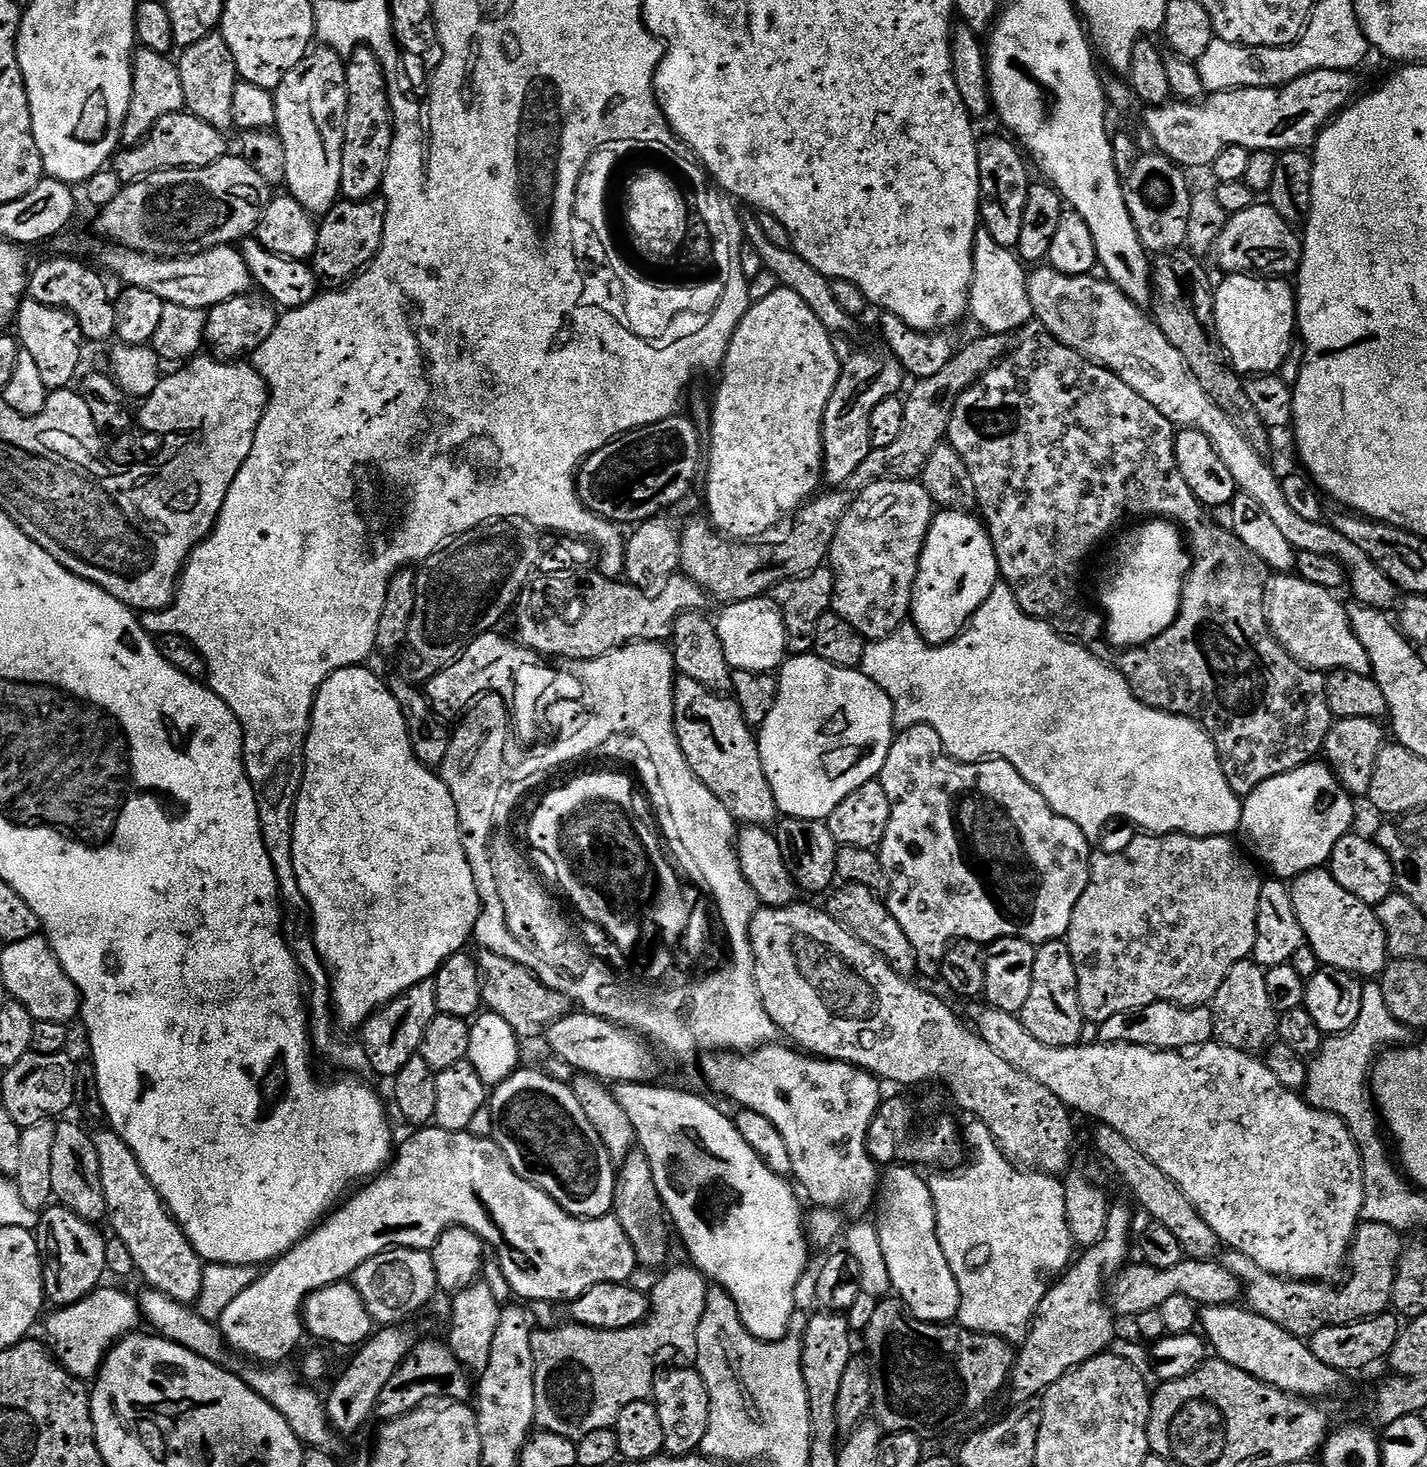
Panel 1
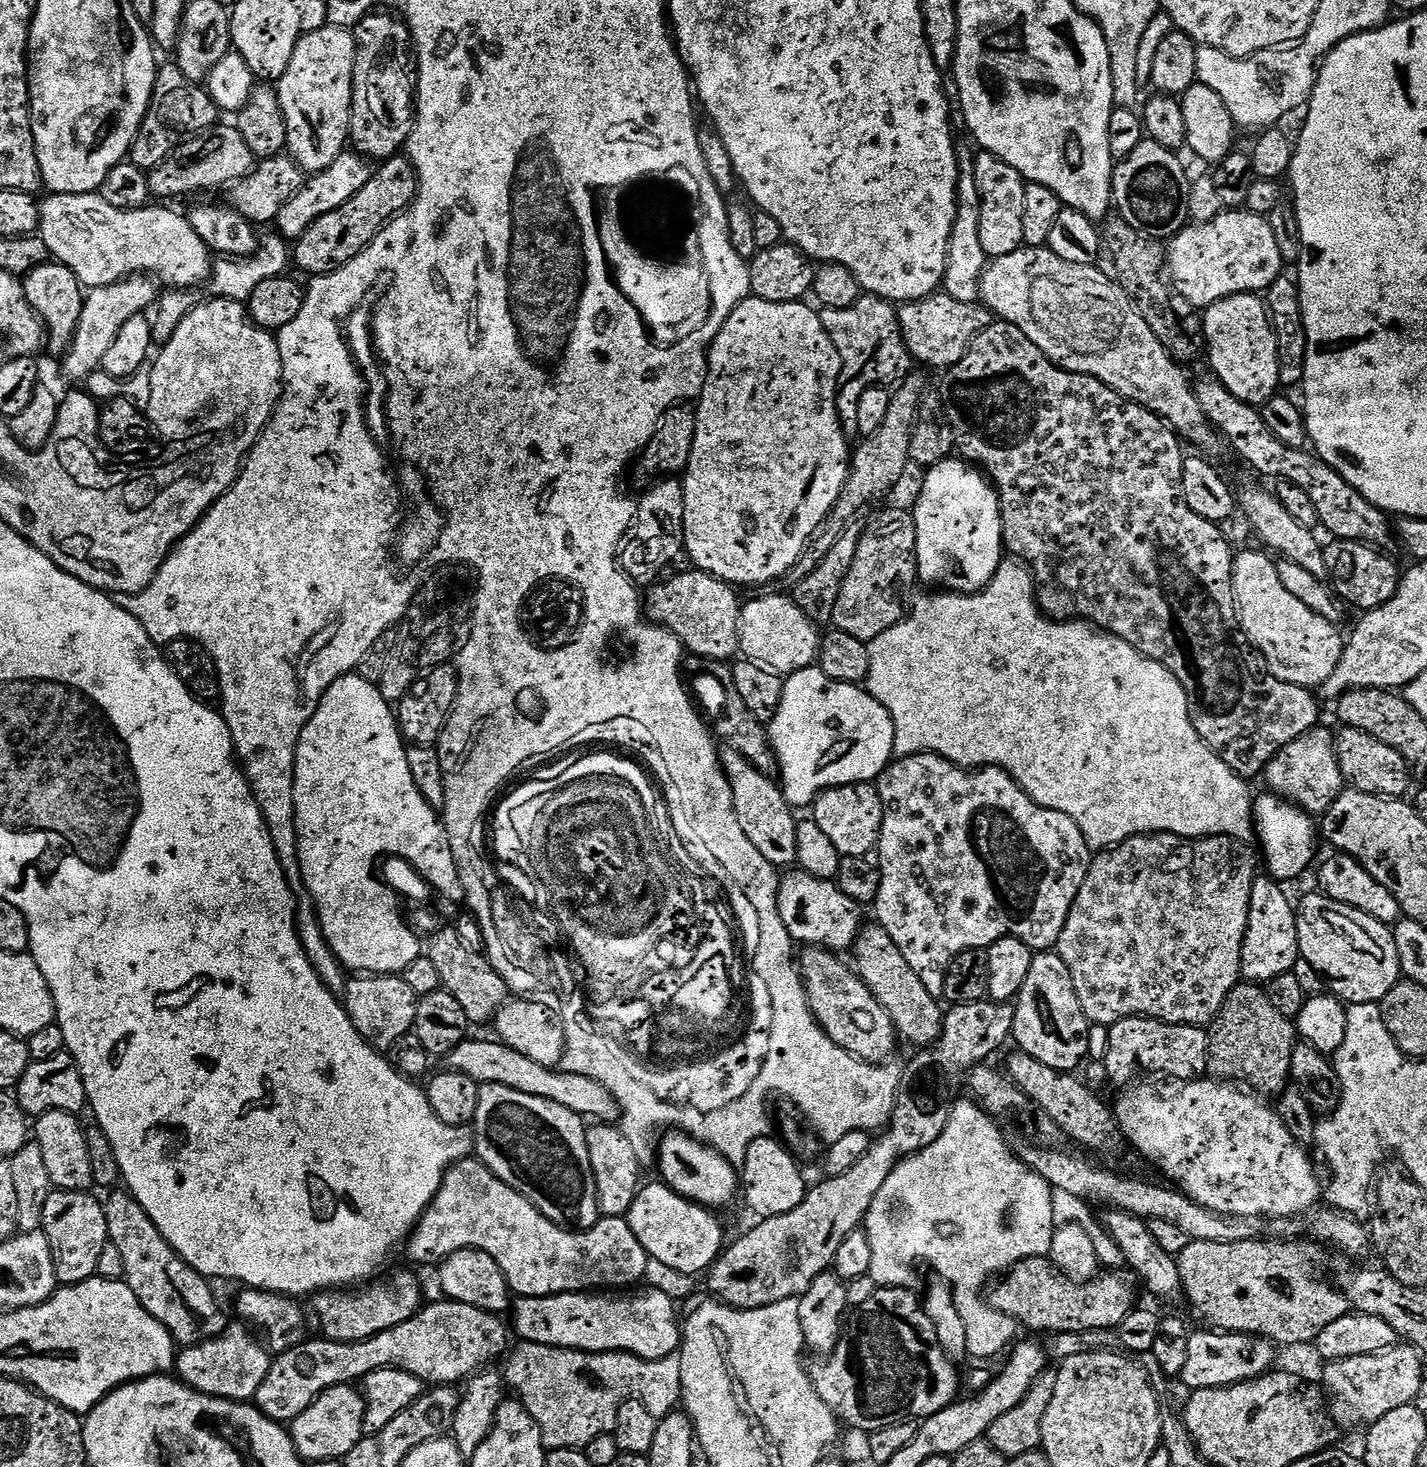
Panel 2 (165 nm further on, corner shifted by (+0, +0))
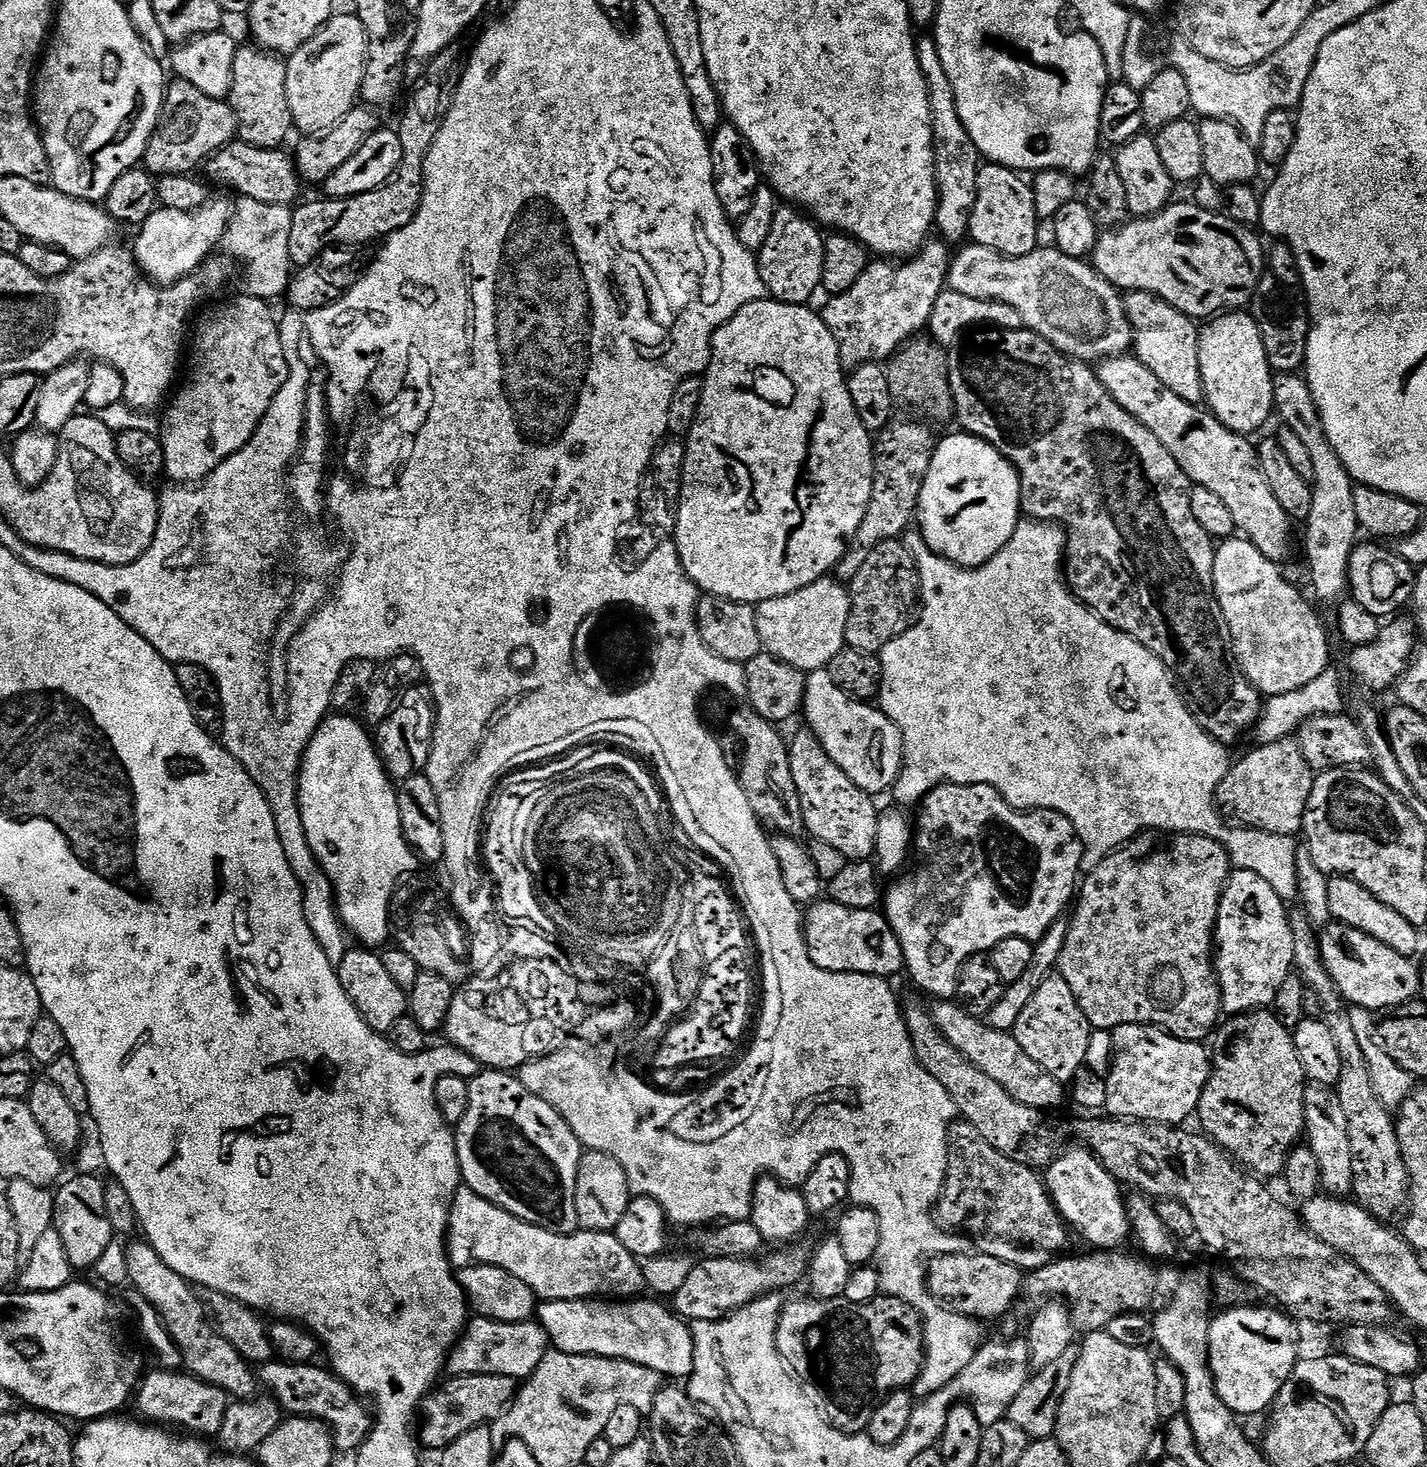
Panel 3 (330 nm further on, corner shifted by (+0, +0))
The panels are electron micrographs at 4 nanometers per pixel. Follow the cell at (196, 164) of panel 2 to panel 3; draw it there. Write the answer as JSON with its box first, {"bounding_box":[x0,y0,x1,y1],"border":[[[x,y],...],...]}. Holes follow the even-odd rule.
{"bounding_box":[207,142,302,206],"border":[[[233,142],[208,157],[207,168],[209,176],[207,179],[213,185],[225,184],[226,187],[236,191],[237,197],[259,202],[292,206],[297,203],[296,195],[299,194],[300,188],[302,189],[295,159],[289,153],[287,156],[280,148],[259,148],[243,142]]]}

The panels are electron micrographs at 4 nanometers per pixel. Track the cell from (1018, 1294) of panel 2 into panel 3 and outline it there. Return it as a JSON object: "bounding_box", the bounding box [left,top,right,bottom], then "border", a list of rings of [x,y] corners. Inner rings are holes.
{"bounding_box":[928,1252,1025,1322],"border":[[[955,1252],[945,1256],[933,1256],[928,1269],[928,1291],[948,1305],[952,1311],[970,1316],[977,1322],[996,1320],[1012,1308],[1012,1303],[1022,1296],[1025,1273],[1002,1258],[990,1258],[983,1254],[972,1256],[968,1252]]]}

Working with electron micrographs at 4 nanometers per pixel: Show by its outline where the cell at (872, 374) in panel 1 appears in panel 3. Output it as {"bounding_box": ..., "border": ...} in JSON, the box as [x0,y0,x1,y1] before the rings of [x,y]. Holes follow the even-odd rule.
{"bounding_box":[822,239,953,369],"border":[[[929,239],[917,255],[903,262],[873,259],[866,274],[850,290],[825,299],[822,315],[838,342],[840,363],[845,369],[887,362],[927,329],[930,314],[934,314],[934,302],[946,291],[953,255],[953,249],[942,239]]]}

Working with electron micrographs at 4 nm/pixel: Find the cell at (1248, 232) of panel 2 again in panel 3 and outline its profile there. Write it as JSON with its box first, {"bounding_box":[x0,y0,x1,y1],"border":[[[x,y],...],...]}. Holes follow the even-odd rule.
{"bounding_box":[1090,202,1266,318],"border":[[[1173,202],[1157,216],[1129,219],[1119,228],[1101,231],[1090,263],[1106,282],[1115,284],[1125,293],[1152,292],[1170,302],[1182,314],[1193,318],[1215,318],[1229,310],[1240,310],[1251,305],[1260,279],[1266,274],[1266,248],[1260,245],[1253,229],[1234,221],[1227,214],[1207,212],[1195,202]]]}

